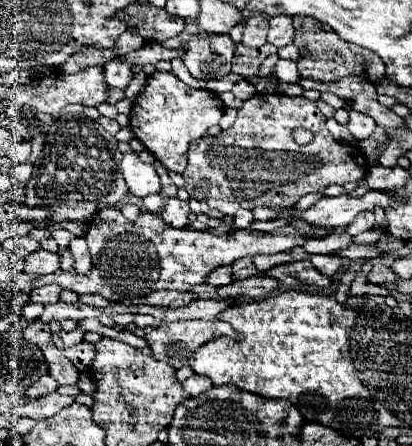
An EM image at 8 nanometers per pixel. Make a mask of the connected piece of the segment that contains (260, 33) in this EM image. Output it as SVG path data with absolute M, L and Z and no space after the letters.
M249 17L245 19L245 33L243 33L243 45L247 47L261 47L267 39L269 21L265 17Z

